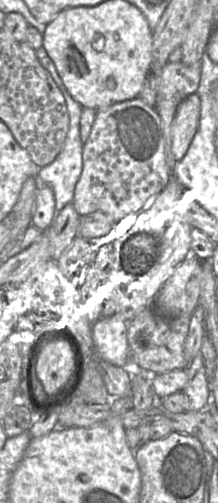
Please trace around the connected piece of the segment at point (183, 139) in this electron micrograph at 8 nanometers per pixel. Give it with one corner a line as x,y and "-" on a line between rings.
192,94
179,105
172,124
171,151
177,162
186,155
198,131
199,120
200,99
197,94

